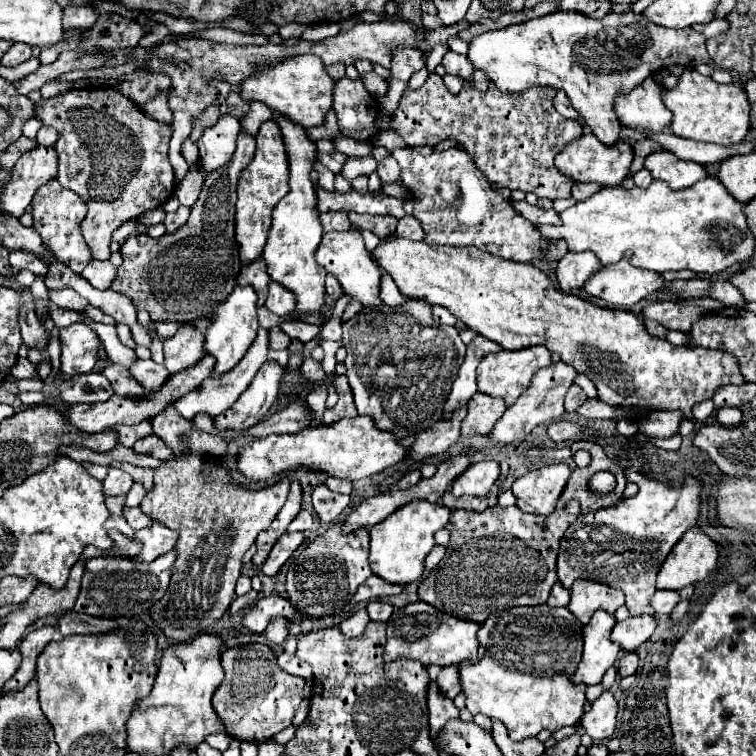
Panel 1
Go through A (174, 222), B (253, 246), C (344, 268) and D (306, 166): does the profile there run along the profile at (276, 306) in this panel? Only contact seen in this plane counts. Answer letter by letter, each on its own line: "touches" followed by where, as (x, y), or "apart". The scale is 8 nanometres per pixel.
A: apart
B: apart
C: apart
D: touches (289, 290)

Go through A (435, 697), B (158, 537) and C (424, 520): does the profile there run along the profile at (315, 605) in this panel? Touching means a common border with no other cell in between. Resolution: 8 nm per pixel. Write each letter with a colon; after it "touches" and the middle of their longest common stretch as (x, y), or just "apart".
A: apart
B: apart
C: touches (368, 551)

